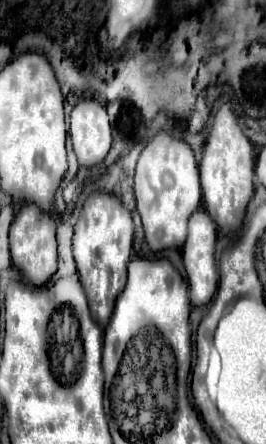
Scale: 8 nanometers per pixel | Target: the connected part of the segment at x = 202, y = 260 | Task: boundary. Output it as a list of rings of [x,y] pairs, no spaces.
[[[199,208],[189,220],[189,236],[183,246],[183,262],[189,276],[189,294],[193,306],[205,306],[211,302],[219,274],[215,266],[217,226],[203,208]]]

